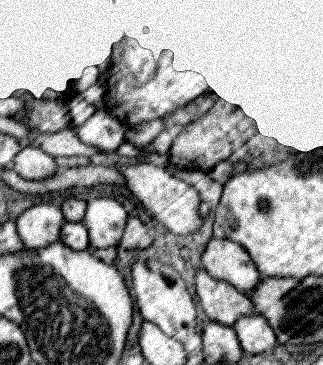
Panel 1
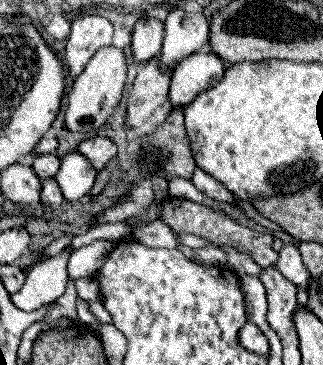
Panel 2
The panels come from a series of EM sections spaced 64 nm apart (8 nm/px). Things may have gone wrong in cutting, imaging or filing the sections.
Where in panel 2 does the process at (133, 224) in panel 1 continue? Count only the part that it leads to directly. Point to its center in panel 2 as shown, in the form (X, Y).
(98, 149)

